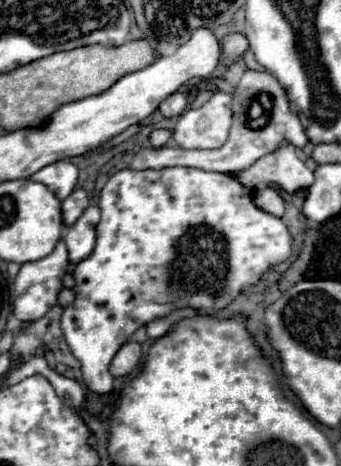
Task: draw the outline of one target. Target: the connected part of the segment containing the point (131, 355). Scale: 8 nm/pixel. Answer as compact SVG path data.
M124 343L120 347L120 351L116 353L116 357L112 359L110 363L110 373L114 377L124 377L124 375L130 375L138 363L142 359L142 349L138 343Z

